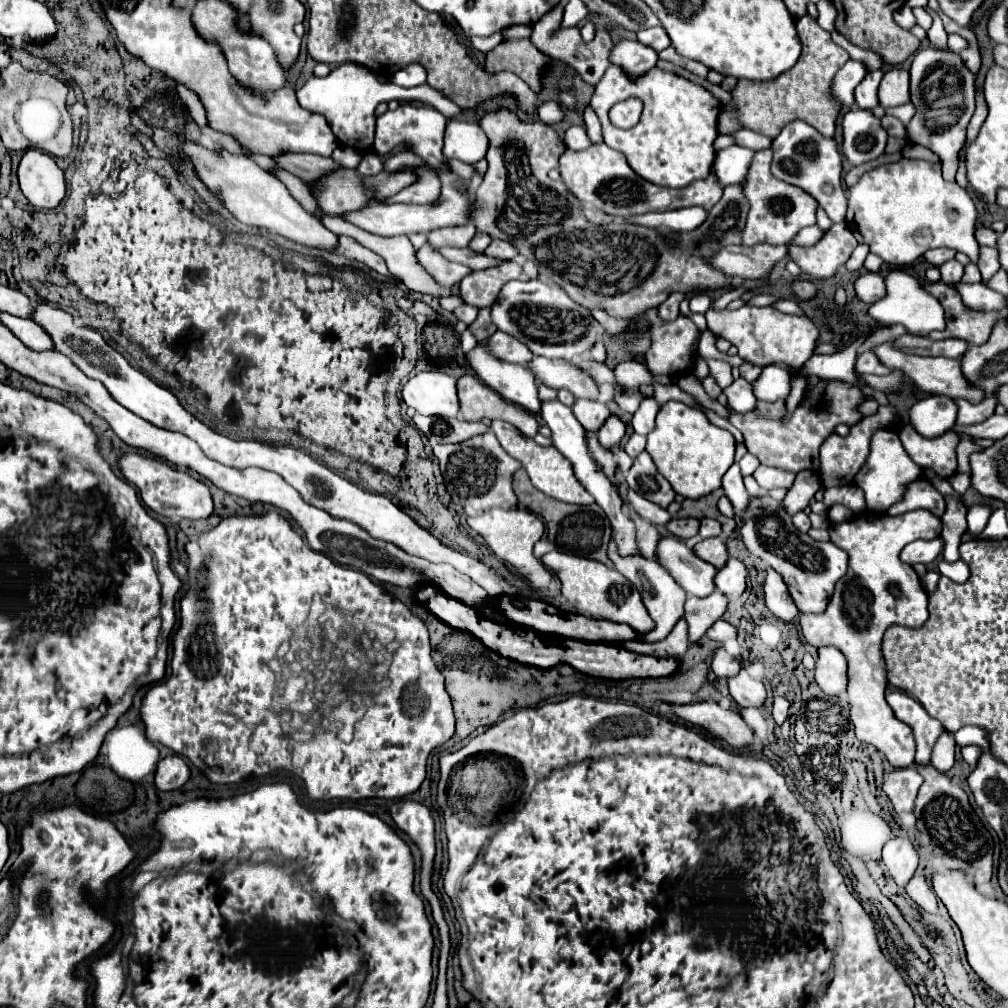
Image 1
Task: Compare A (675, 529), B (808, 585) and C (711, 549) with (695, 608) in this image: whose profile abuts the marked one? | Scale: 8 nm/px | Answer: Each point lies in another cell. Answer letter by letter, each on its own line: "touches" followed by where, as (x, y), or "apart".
A: apart
B: apart
C: apart

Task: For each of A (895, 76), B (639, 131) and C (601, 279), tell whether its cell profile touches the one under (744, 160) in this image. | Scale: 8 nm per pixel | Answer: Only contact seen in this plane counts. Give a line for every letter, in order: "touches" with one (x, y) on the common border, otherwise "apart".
A: apart
B: touches (714, 161)
C: touches (733, 183)

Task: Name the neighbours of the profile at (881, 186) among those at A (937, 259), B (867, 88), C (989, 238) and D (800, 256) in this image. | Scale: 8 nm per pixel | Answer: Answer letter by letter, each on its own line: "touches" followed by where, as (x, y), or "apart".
A: touches (940, 247)
B: apart
C: touches (975, 236)
D: touches (851, 231)

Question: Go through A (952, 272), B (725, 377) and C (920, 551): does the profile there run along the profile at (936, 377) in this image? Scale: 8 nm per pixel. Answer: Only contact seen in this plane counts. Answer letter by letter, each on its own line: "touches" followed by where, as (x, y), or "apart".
A: apart
B: apart
C: apart

